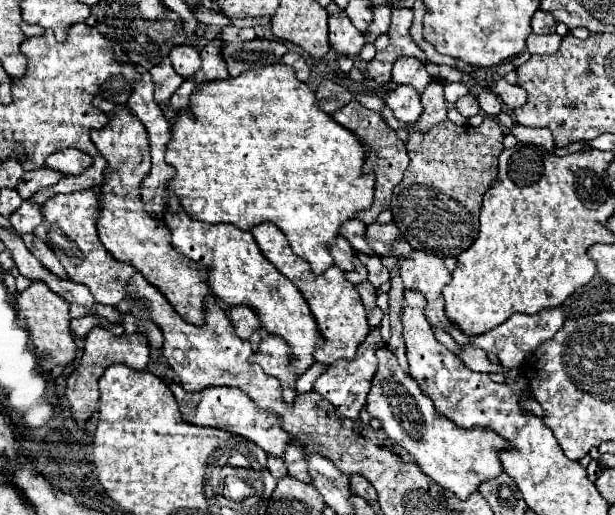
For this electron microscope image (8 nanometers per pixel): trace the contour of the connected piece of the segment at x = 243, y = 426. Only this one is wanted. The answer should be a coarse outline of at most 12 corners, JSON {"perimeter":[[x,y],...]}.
{"perimeter":[[208,387],[176,395],[184,421],[216,427],[284,457],[288,433],[244,391]]}

